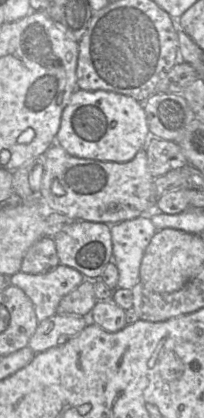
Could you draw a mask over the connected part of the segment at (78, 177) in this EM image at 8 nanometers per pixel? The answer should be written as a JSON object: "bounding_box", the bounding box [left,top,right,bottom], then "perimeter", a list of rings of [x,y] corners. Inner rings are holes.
{"bounding_box":[38,140,156,225],"perimeter":[[[55,140],[41,157],[44,175],[38,203],[46,212],[59,212],[75,221],[114,225],[156,211],[155,178],[148,169],[145,148],[131,161],[117,163],[74,157]]]}

